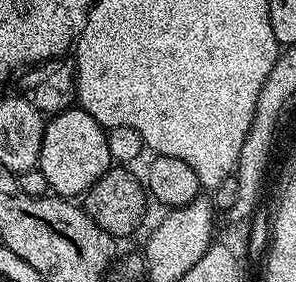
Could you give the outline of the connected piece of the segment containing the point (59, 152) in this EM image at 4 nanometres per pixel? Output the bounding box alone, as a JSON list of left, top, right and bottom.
[38,107,112,199]

